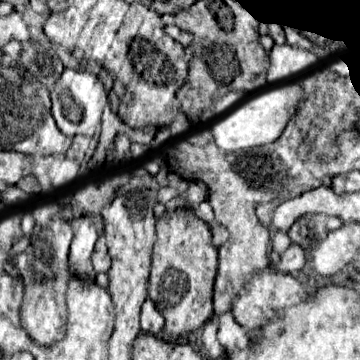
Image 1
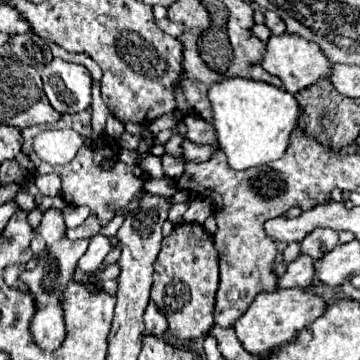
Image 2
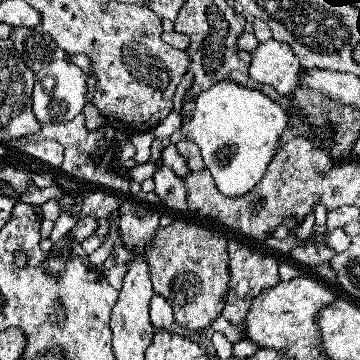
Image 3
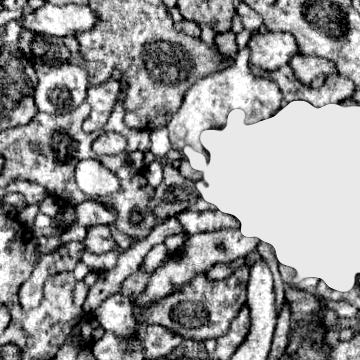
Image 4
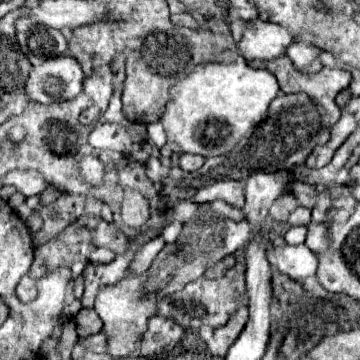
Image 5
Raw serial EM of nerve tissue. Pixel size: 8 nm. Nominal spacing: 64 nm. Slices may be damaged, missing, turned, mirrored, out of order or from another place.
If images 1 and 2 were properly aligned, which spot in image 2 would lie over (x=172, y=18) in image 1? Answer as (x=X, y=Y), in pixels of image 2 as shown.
(x=160, y=10)

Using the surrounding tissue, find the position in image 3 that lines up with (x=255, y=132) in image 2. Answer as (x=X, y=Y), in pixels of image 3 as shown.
(x=241, y=146)

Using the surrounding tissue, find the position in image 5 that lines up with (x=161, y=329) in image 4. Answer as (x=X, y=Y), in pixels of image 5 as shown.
(x=160, y=321)

